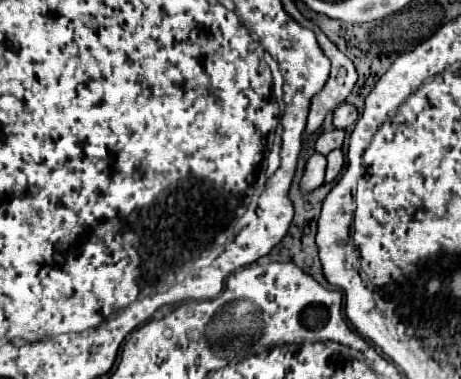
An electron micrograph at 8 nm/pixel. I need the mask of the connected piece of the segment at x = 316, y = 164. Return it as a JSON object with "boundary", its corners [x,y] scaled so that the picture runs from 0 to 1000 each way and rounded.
{"boundary":[[[679,404],[662,435],[662,456],[653,467],[653,493],[657,504],[675,504],[701,488],[701,446],[709,435],[705,409],[696,404]]]}

